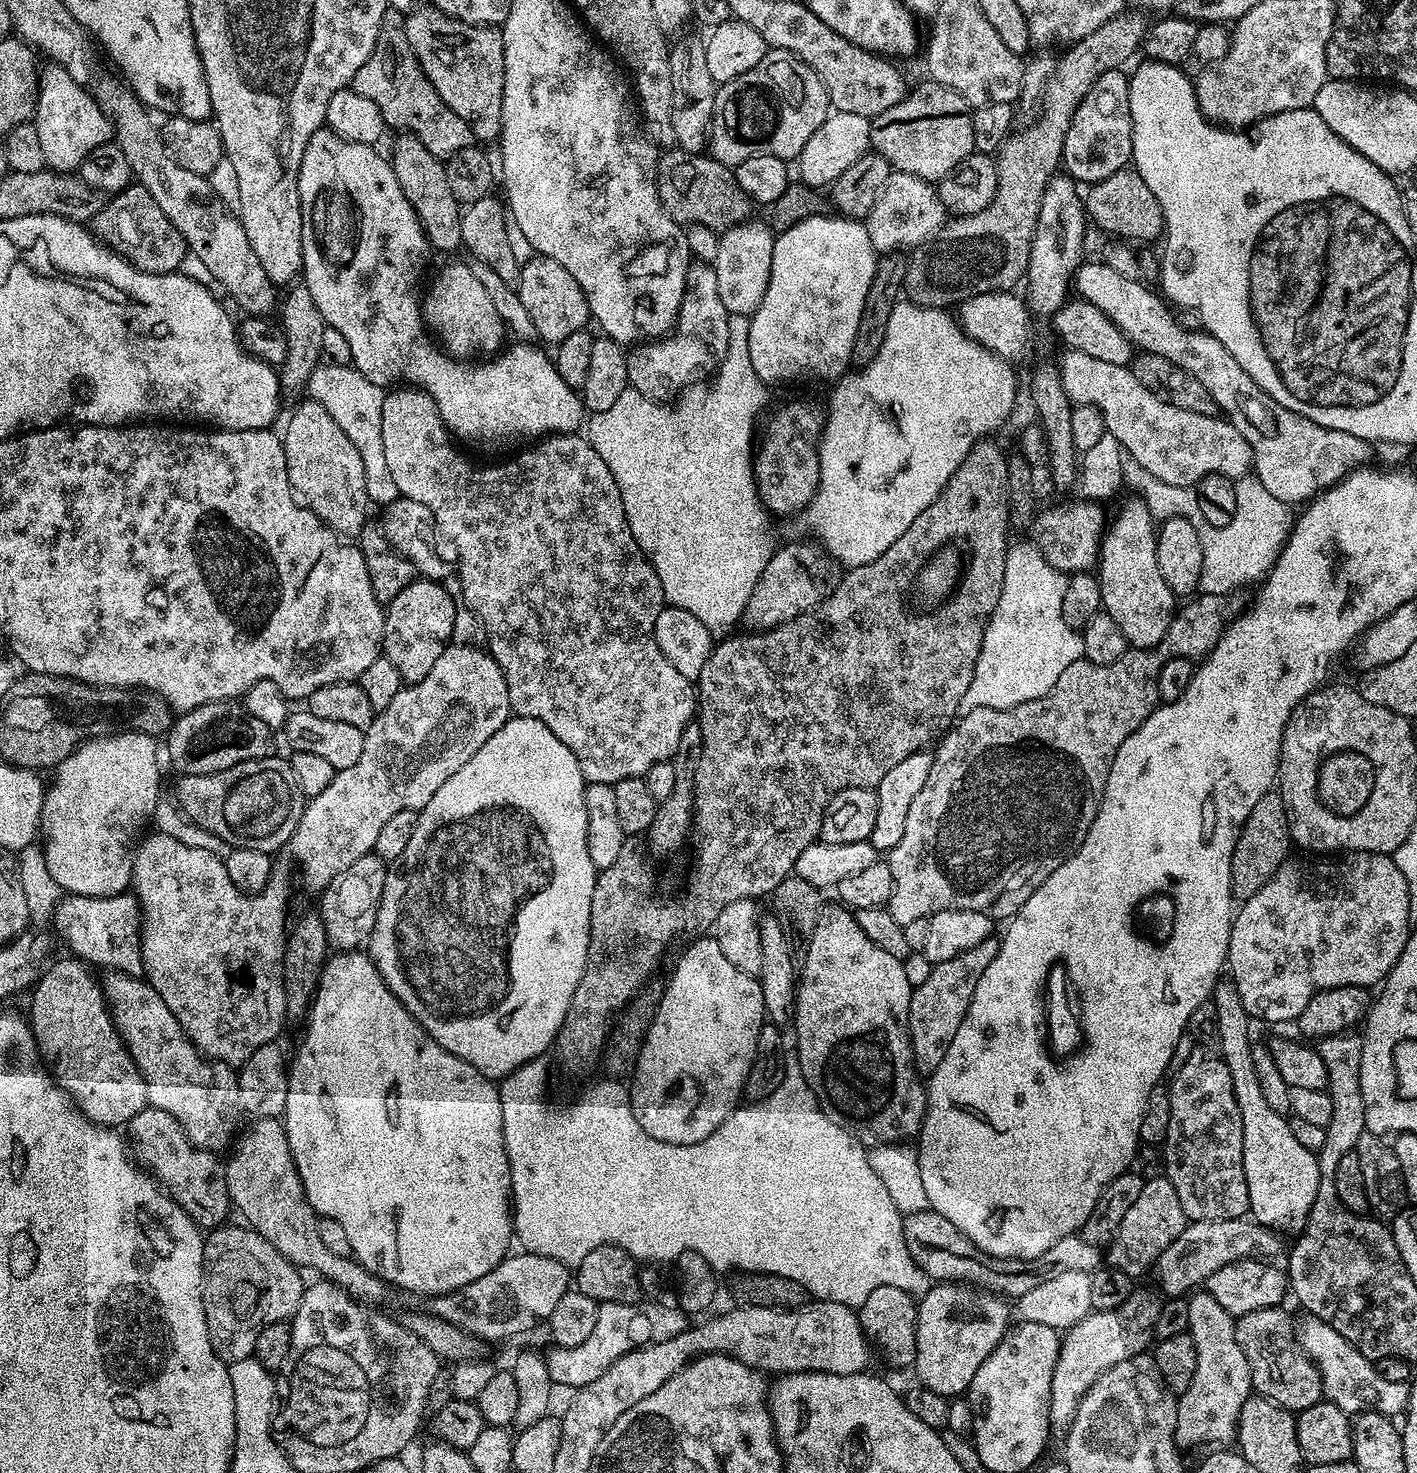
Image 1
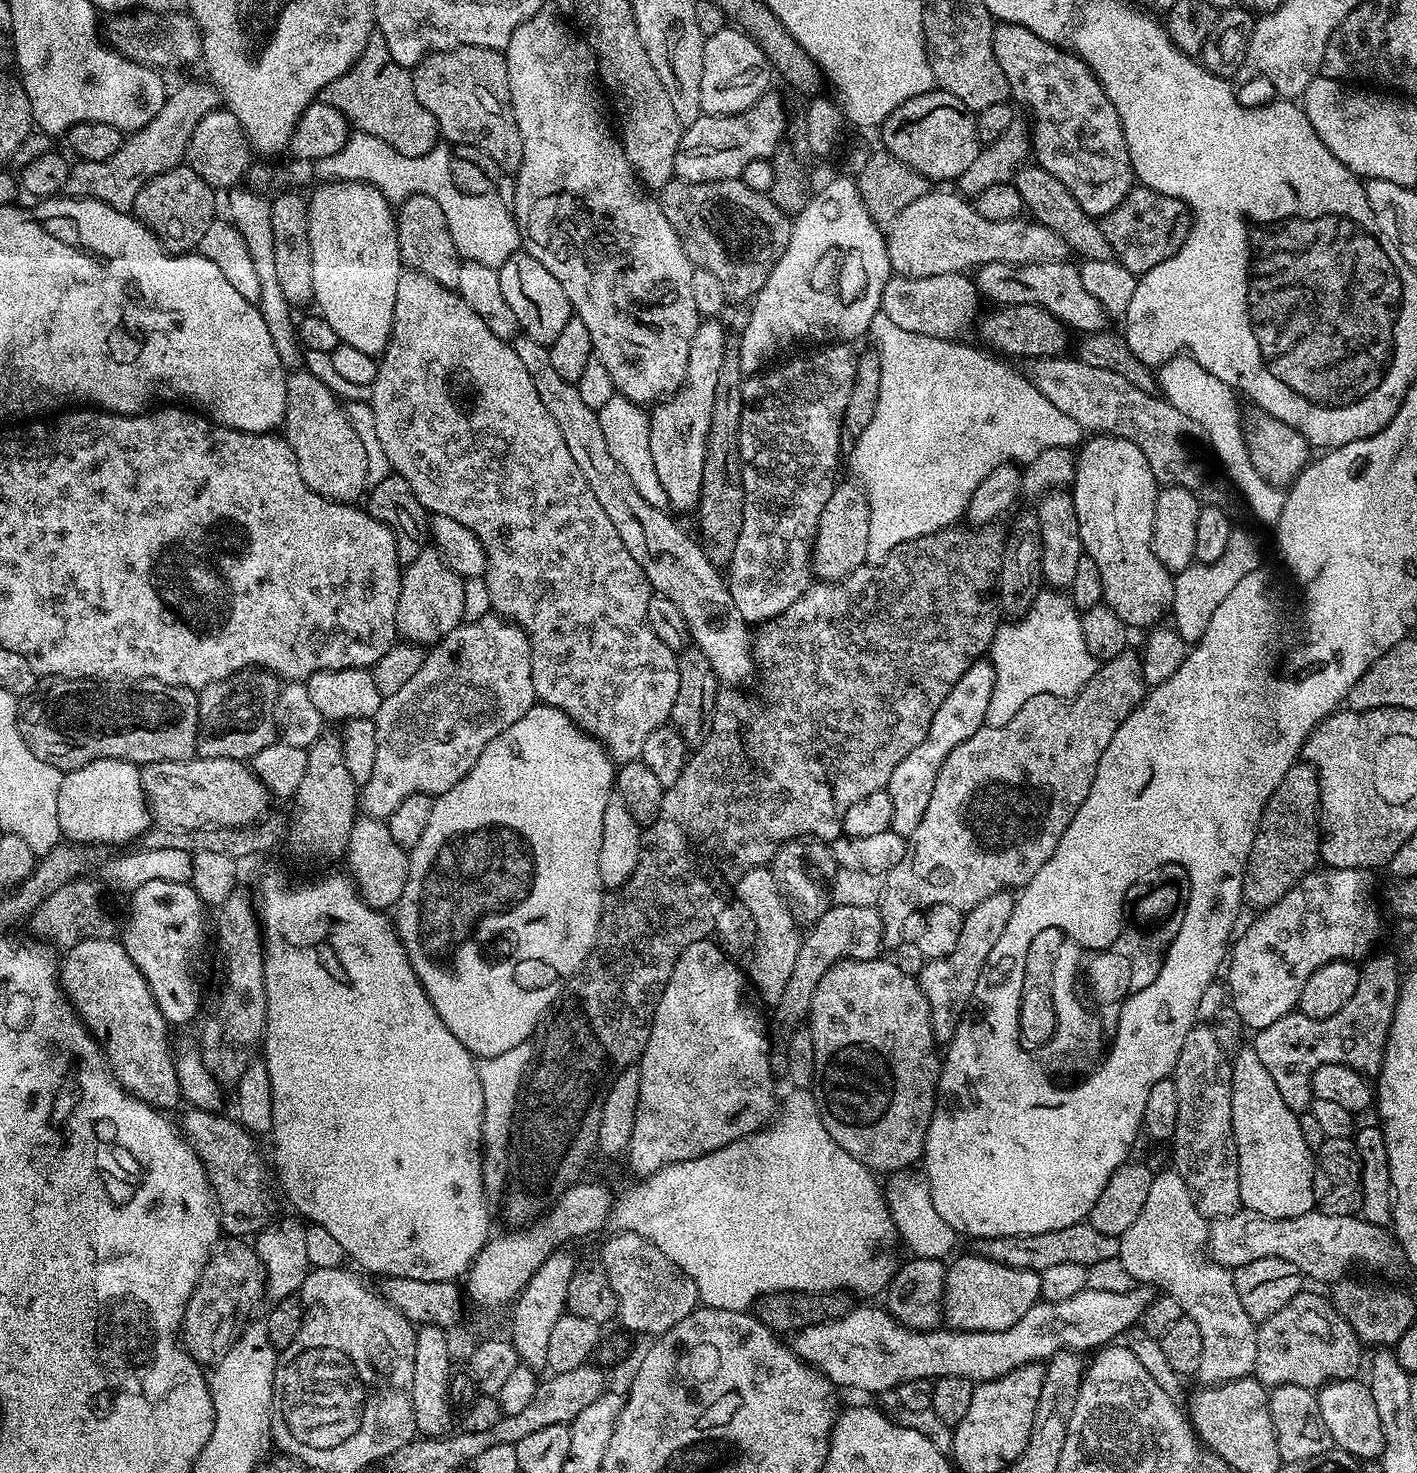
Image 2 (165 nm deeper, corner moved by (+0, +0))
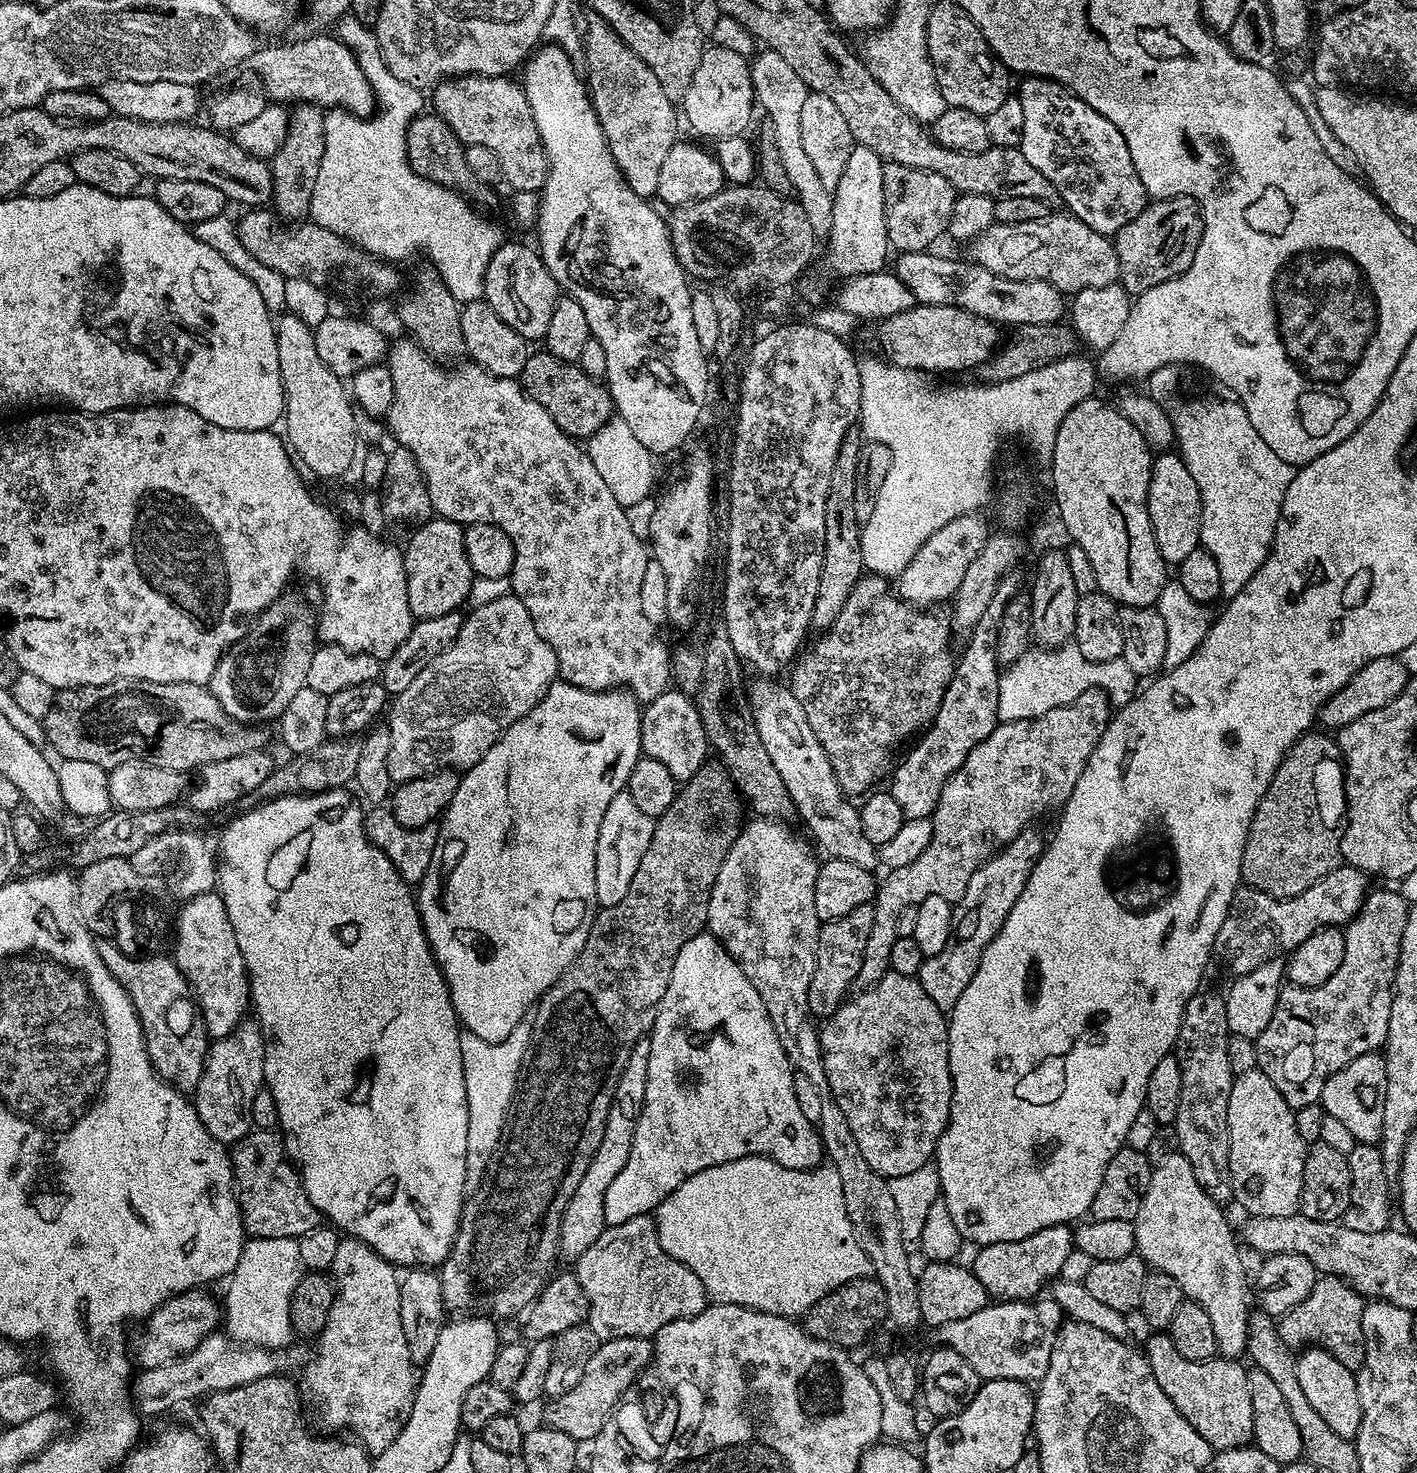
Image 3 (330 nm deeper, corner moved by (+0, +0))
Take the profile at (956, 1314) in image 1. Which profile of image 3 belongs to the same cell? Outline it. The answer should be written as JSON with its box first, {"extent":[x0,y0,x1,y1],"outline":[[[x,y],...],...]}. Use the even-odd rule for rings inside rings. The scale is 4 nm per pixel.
{"extent":[970,1224,1073,1301],"outline":[[[1059,1224],[1038,1230],[1038,1234],[1030,1234],[1018,1242],[994,1242],[977,1247],[970,1267],[993,1301],[1031,1301],[1041,1295],[1040,1287],[1044,1283],[1043,1288],[1053,1278],[1059,1277],[1062,1262],[1066,1262],[1066,1254],[1070,1254],[1073,1247],[1073,1229],[1067,1224]]]}

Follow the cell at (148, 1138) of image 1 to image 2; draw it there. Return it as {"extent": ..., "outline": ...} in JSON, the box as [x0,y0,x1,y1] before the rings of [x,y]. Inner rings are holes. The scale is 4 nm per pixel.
{"extent":[178,1107,276,1238],"outline":[[[189,1107],[188,1113],[178,1120],[179,1131],[184,1133],[185,1140],[194,1150],[194,1154],[204,1164],[208,1172],[208,1180],[212,1183],[212,1193],[216,1196],[216,1206],[220,1209],[220,1226],[229,1237],[252,1238],[256,1233],[264,1231],[273,1223],[272,1211],[276,1208],[276,1200],[272,1197],[274,1184],[268,1181],[270,1168],[264,1165],[264,1156],[256,1145],[257,1137],[241,1126],[239,1120],[231,1115],[224,1116],[220,1112],[207,1112],[201,1108]]]}

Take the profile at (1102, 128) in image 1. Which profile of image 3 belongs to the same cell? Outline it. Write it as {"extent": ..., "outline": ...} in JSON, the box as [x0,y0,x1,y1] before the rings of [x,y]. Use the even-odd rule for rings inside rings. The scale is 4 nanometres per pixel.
{"extent":[1018,76,1150,238],"outline":[[[1026,76],[1019,81],[1018,95],[1022,102],[1022,142],[1019,150],[1041,174],[1046,174],[1050,182],[1058,190],[1063,207],[1071,215],[1077,216],[1090,230],[1098,230],[1098,234],[1109,238],[1115,237],[1126,222],[1132,222],[1142,214],[1142,210],[1150,203],[1150,193],[1142,186],[1142,178],[1138,170],[1134,170],[1134,158],[1130,158],[1130,150],[1126,146],[1126,138],[1110,122],[1110,118],[1102,118],[1094,106],[1082,102],[1066,86],[1057,80],[1048,80],[1044,76]]]}

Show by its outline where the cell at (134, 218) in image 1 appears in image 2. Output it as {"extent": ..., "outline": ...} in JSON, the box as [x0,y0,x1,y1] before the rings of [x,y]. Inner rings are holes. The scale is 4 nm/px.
{"extent":[132,166,217,254],"outline":[[[187,166],[171,168],[169,172],[158,174],[142,190],[138,190],[138,198],[134,198],[132,212],[136,219],[143,222],[146,227],[160,240],[160,244],[167,252],[173,254],[188,254],[196,250],[202,241],[203,234],[209,229],[212,220],[217,219],[216,196],[211,184],[207,184],[194,169]]]}

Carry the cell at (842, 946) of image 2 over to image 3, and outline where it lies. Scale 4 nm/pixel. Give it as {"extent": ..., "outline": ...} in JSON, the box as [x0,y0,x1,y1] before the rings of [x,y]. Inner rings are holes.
{"extent":[808,904,874,1017],"outline":[[[863,904],[858,906],[858,910],[850,910],[846,918],[821,923],[816,943],[814,978],[810,978],[808,995],[808,1010],[813,1017],[833,1016],[844,1003],[849,995],[848,987],[851,989],[856,983],[858,966],[862,966],[862,954],[866,950],[866,938],[870,934],[870,926],[874,926],[872,904]]]}

